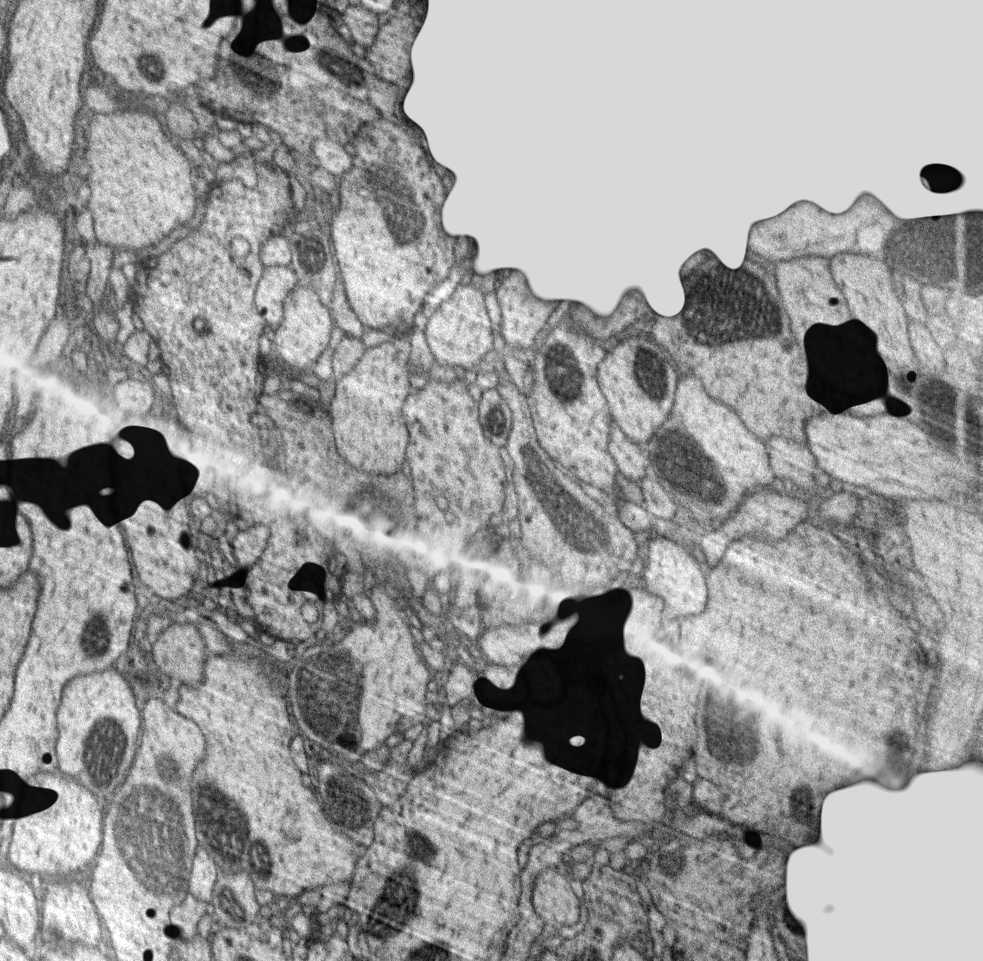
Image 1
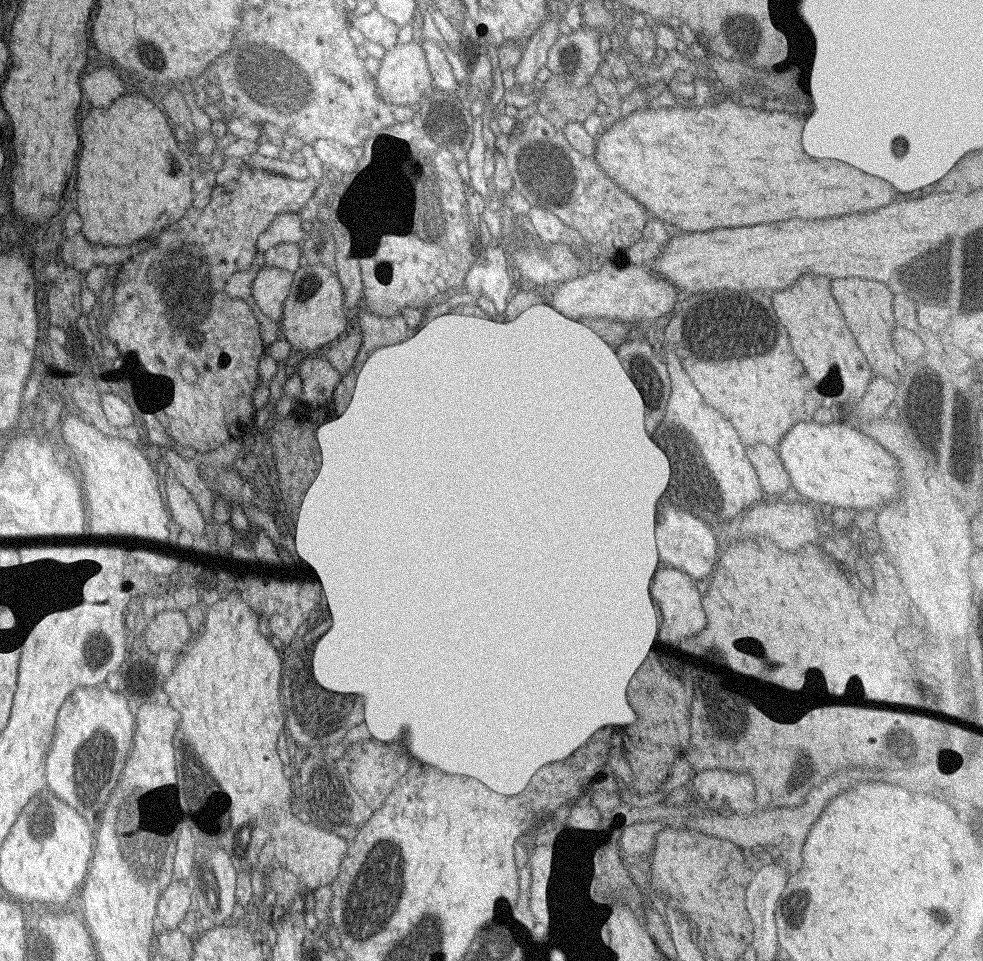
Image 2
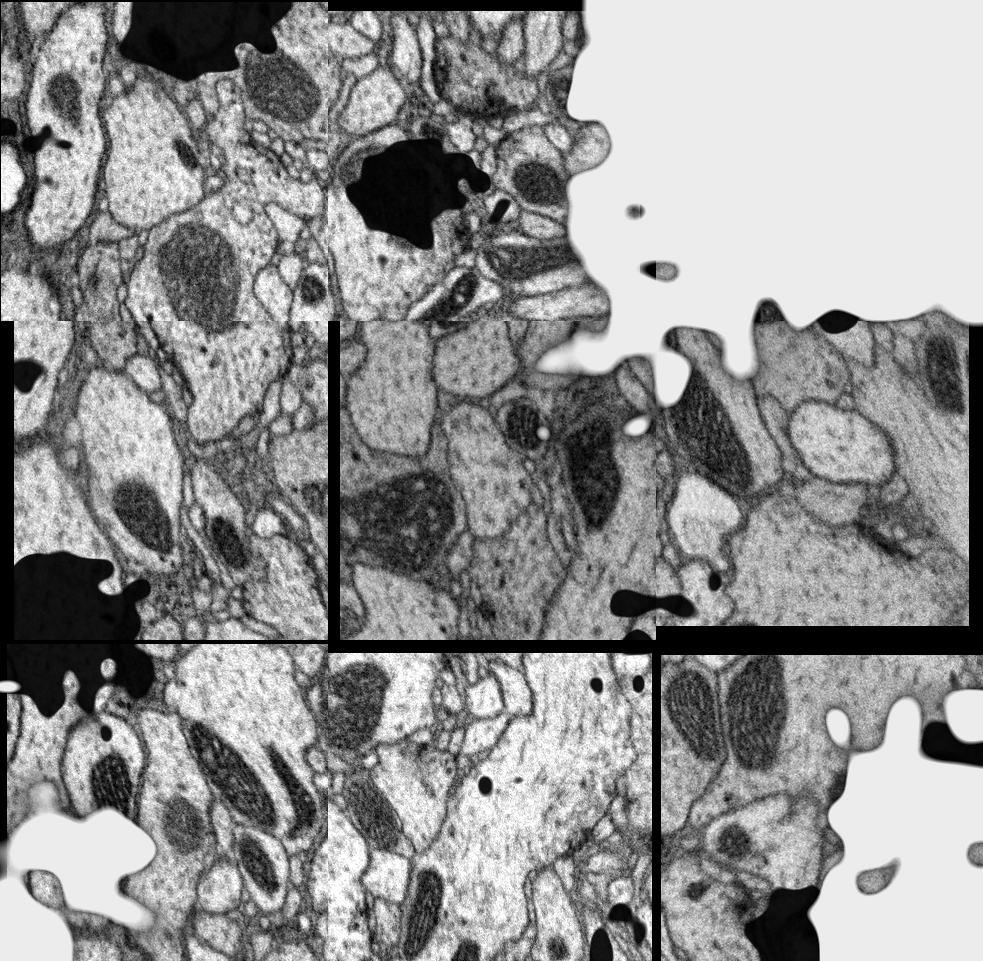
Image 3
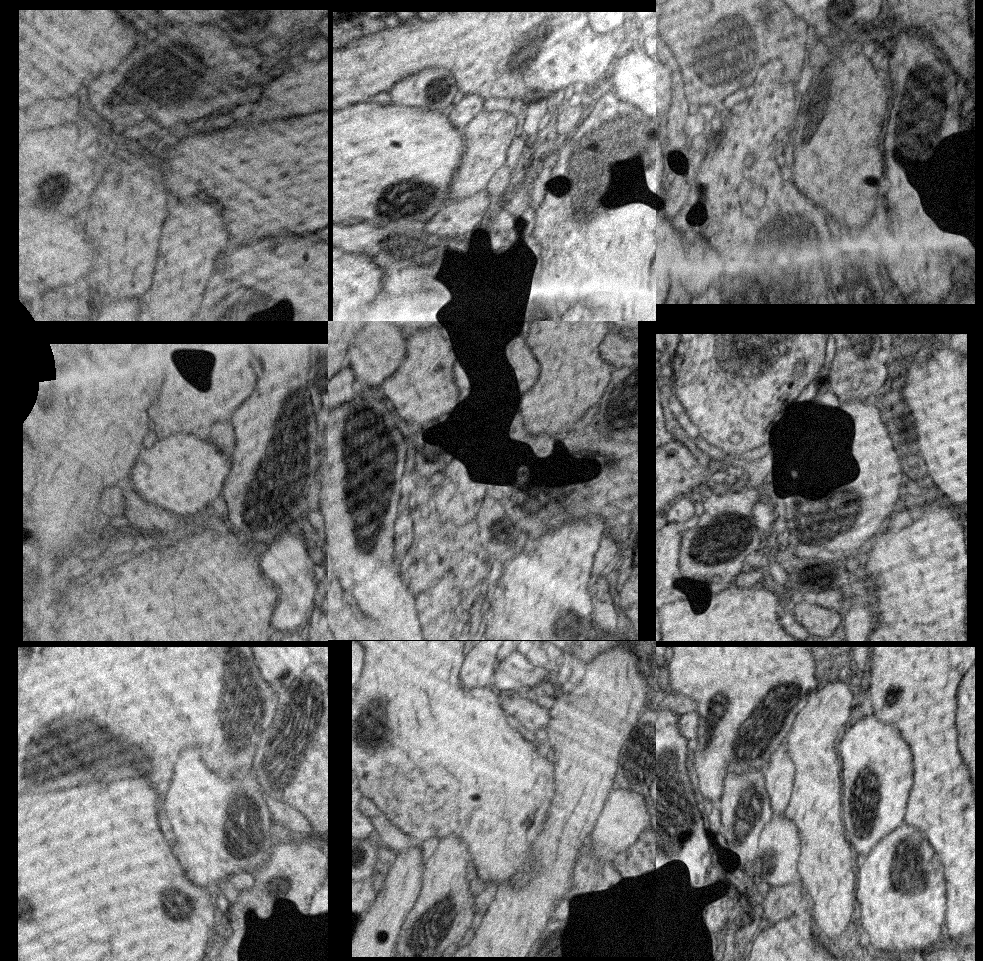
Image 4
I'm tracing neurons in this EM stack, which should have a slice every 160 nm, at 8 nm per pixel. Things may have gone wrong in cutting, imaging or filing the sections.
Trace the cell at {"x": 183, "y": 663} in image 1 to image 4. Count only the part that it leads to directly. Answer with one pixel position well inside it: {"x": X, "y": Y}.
{"x": 820, "y": 622}

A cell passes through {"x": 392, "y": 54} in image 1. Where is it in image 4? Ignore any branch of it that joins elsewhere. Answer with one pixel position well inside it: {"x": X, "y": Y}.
{"x": 636, "y": 79}

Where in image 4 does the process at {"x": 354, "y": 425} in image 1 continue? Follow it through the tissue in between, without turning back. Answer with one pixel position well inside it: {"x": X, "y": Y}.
{"x": 565, "y": 331}

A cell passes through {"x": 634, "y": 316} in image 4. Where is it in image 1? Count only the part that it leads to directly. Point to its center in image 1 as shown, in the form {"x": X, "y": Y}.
{"x": 306, "y": 331}

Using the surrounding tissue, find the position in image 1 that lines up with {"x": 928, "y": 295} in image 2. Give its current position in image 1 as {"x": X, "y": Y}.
{"x": 934, "y": 276}

